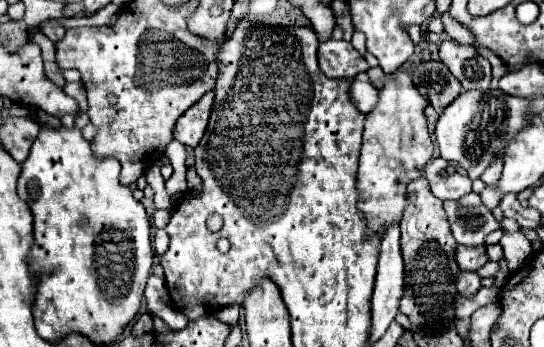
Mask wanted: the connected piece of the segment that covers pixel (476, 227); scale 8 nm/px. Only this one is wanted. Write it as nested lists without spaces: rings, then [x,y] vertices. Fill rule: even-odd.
[[[469,192],[455,202],[443,202],[443,208],[457,244],[483,246],[485,238],[499,228],[499,222],[493,218],[491,210],[485,208],[475,192]]]

